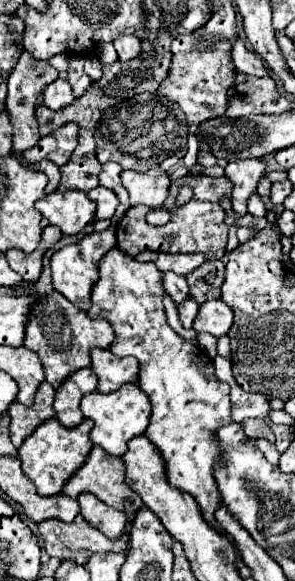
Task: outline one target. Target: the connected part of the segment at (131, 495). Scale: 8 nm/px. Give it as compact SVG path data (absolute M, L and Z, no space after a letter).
M94 445L94 449L92 449L88 461L84 463L84 467L78 469L78 471L74 473L74 477L64 485L64 493L66 493L68 497L72 497L72 499L76 499L80 493L92 493L92 495L96 495L102 503L106 503L106 505L110 505L110 507L126 513L126 515L130 515L130 513L134 513L136 509L142 507L140 495L138 495L136 491L132 491L132 489L128 487L126 479L124 479L124 459L122 459L122 457L112 457L110 453L104 453L104 449L100 449L100 447L96 447L96 445Z

